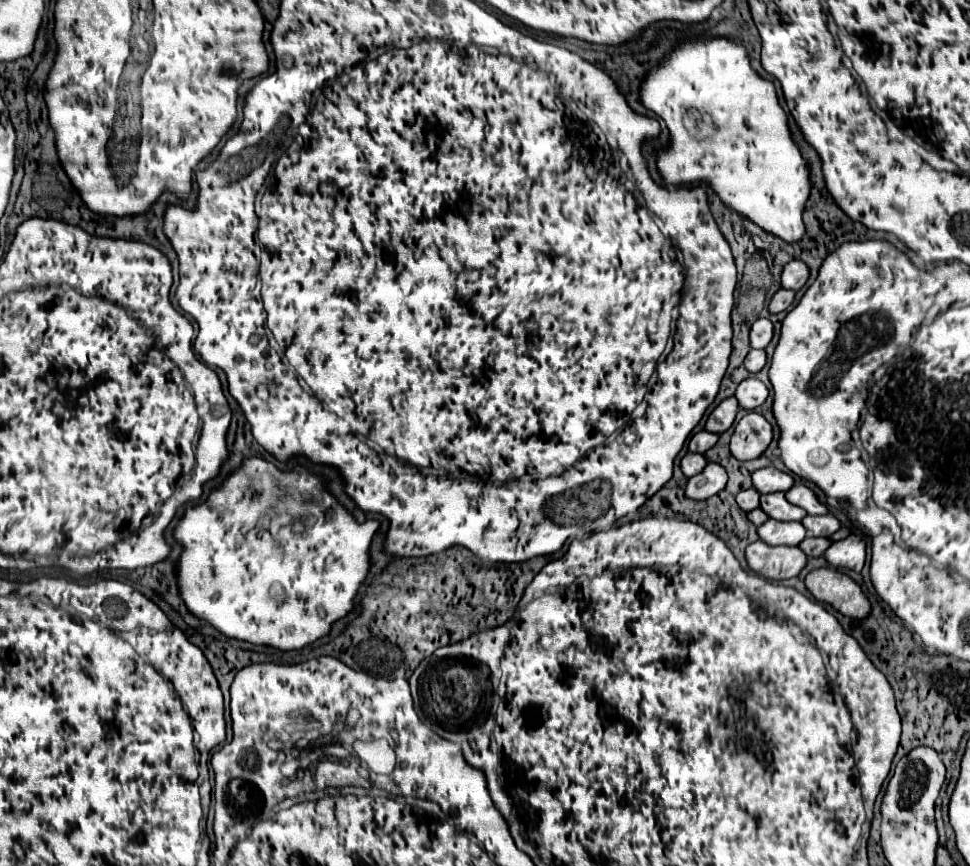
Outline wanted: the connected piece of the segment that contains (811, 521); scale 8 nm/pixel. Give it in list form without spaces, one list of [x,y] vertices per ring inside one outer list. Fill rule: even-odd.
[[[805,516],[801,524],[807,530],[807,536],[825,536],[829,538],[841,528],[841,522],[835,516]]]

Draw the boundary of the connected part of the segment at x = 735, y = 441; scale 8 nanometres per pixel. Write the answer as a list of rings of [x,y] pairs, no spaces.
[[[757,412],[745,414],[731,436],[731,452],[735,458],[753,460],[765,452],[773,438],[771,424]]]

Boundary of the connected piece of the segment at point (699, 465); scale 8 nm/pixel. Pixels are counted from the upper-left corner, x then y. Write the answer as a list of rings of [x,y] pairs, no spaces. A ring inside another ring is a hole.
[[[687,454],[687,456],[683,456],[683,460],[681,460],[681,472],[687,476],[687,478],[691,478],[691,476],[695,476],[695,474],[699,474],[703,468],[705,468],[705,458],[701,456],[701,454]]]

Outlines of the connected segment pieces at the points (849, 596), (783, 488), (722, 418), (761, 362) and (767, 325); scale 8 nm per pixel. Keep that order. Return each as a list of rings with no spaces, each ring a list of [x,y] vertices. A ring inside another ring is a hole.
[[[815,568],[805,576],[807,590],[821,602],[831,604],[835,610],[849,618],[865,618],[869,614],[869,600],[847,574],[837,568]]]
[[[773,466],[757,470],[753,474],[753,488],[759,494],[771,494],[771,492],[787,492],[793,486],[793,476],[787,472],[781,472]]]
[[[731,396],[731,398],[725,398],[725,400],[709,414],[707,424],[705,424],[705,430],[713,432],[713,434],[723,434],[725,430],[731,428],[737,410],[739,410],[737,400],[735,400],[733,396]]]
[[[751,350],[745,358],[745,368],[751,372],[751,374],[757,374],[763,366],[765,366],[767,358],[765,358],[765,350]]]
[[[759,318],[753,322],[749,332],[751,348],[765,348],[773,338],[773,324],[767,318]]]

